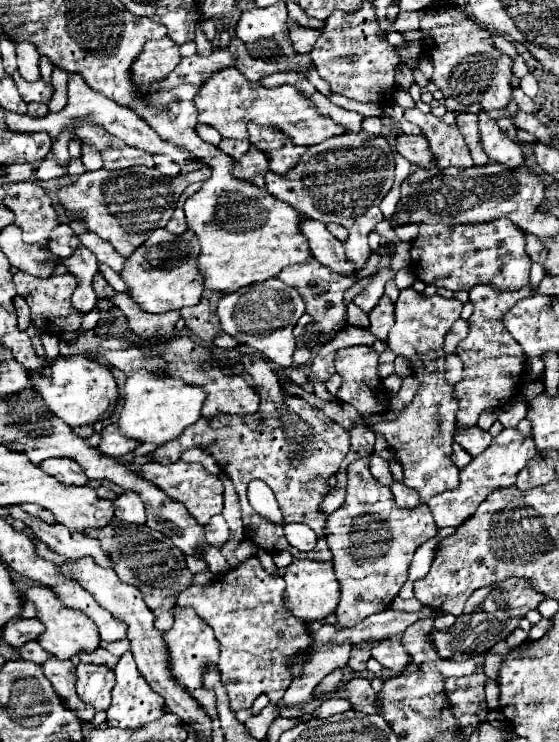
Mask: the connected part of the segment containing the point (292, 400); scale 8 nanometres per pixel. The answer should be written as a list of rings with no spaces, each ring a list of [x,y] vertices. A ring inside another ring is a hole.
[[[240,352],[240,362],[248,364],[246,372],[254,380],[260,380],[258,392],[260,392],[262,402],[260,402],[258,412],[264,418],[260,430],[256,430],[256,432],[250,430],[242,422],[240,416],[224,416],[224,420],[212,422],[204,428],[198,426],[198,422],[196,422],[196,424],[190,424],[180,434],[180,438],[170,440],[168,444],[162,444],[156,452],[152,452],[152,456],[160,464],[172,464],[188,448],[196,446],[196,448],[206,450],[234,482],[234,488],[240,496],[246,540],[250,540],[256,546],[270,550],[270,552],[288,550],[294,558],[308,558],[308,560],[320,560],[320,562],[332,560],[332,552],[326,546],[326,538],[324,538],[326,514],[318,512],[318,504],[320,504],[322,496],[328,492],[328,478],[338,472],[340,462],[344,460],[344,456],[350,450],[350,434],[340,424],[332,422],[322,410],[312,408],[306,400],[284,394],[284,390],[278,382],[278,376],[270,370],[270,366],[264,360],[260,360],[260,362],[256,362],[256,360],[260,360],[260,356],[256,352]],[[250,362],[256,362],[256,364],[250,364]],[[286,412],[298,412],[292,416],[298,416],[300,420],[304,420],[304,424],[296,424],[296,428],[292,428],[292,432],[288,432],[288,436],[284,436]],[[312,466],[320,466],[320,468],[312,468]],[[254,478],[264,480],[272,488],[272,492],[278,500],[278,506],[282,510],[282,516],[284,516],[284,522],[280,526],[262,518],[248,504],[246,486]],[[290,522],[306,522],[318,534],[318,544],[314,550],[300,552],[288,544],[288,540],[284,538],[284,524],[290,524]]]

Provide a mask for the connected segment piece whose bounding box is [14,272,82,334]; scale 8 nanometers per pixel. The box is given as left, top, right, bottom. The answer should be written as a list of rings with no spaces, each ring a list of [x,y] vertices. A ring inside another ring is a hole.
[[[26,272],[14,274],[14,284],[24,300],[32,302],[34,316],[40,316],[56,326],[60,334],[74,332],[82,324],[82,316],[72,310],[70,296],[76,288],[76,278],[72,274],[56,274],[50,278],[34,278]],[[30,278],[30,282],[26,282]],[[30,284],[30,292],[28,292]]]

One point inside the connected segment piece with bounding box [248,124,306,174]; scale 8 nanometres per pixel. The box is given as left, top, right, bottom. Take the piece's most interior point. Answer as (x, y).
(282, 154)

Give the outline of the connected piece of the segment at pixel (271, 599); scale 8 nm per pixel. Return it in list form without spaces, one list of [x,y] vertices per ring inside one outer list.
[[[256,556],[250,560],[244,560],[240,566],[228,570],[226,574],[214,578],[212,584],[208,586],[190,586],[178,596],[178,606],[190,606],[196,612],[196,606],[200,606],[198,616],[214,630],[216,640],[220,642],[220,660],[218,660],[218,670],[220,670],[220,680],[226,686],[228,698],[230,698],[230,708],[234,712],[242,708],[252,708],[252,702],[260,696],[266,694],[272,704],[284,706],[282,696],[286,688],[290,686],[292,672],[290,672],[290,660],[300,654],[308,652],[312,640],[308,634],[308,626],[304,620],[296,620],[286,608],[284,608],[284,578],[278,574],[268,574]]]

